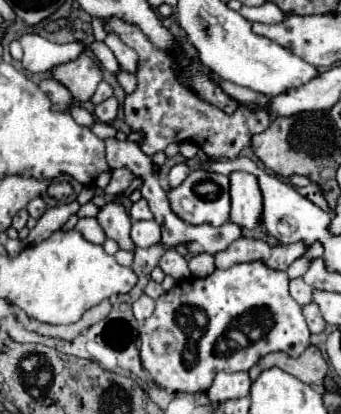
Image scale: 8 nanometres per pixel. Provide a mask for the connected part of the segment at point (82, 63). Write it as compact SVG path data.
M82 53L76 61L58 65L52 69L52 79L62 83L74 97L74 101L90 101L96 85L102 81L102 69L96 61L92 61L86 53Z

